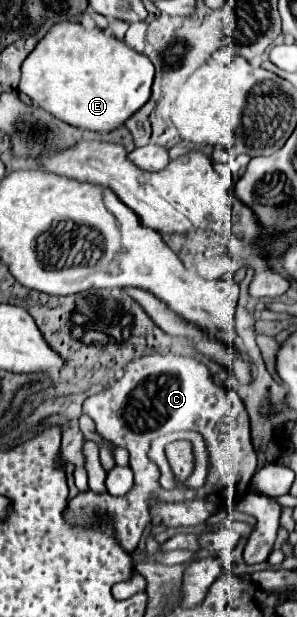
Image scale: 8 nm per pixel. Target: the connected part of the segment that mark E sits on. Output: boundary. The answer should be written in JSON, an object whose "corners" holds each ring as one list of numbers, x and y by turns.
{"corners":[[59,22,25,58,21,72,23,74,19,80,19,92,27,94,39,108,69,126,107,134,123,126,125,120,131,118,149,100,155,68,143,54,131,50,123,40,117,40,101,28,85,30,81,24,75,22]]}

